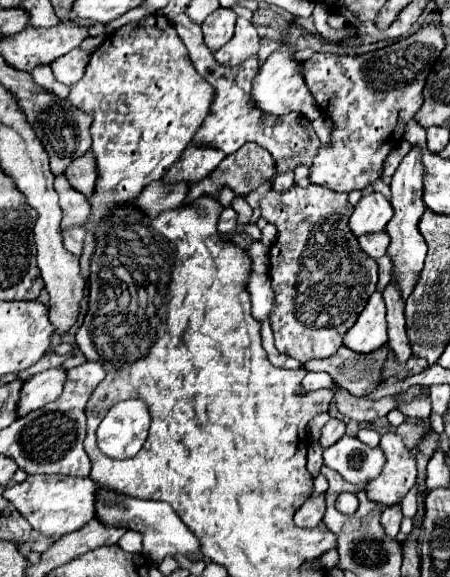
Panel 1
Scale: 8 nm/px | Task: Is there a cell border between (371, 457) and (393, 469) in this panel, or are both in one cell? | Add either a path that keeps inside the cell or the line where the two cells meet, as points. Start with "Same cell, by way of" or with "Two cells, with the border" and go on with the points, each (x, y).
Two cells, with the border (365, 490), (366, 484), (376, 476), (379, 476), (386, 463), (386, 455), (379, 445)

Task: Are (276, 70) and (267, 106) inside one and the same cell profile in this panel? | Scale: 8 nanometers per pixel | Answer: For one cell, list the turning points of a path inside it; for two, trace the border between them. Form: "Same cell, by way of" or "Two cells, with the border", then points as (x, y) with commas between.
Same cell, by way of (270, 88)

